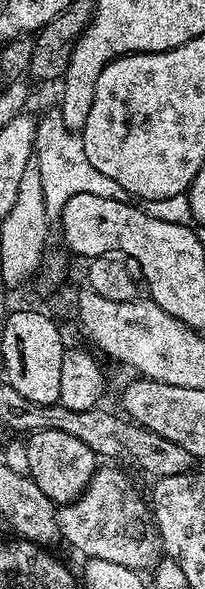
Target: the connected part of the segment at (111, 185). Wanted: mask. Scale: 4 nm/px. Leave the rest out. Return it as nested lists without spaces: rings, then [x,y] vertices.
[[[58,108],[47,109],[37,121],[36,149],[34,159],[39,164],[42,192],[45,198],[45,210],[49,221],[59,221],[66,202],[77,194],[95,194],[100,198],[114,198],[115,201],[129,201],[128,192],[122,189],[115,180],[99,173],[86,157],[83,139],[65,126]]]

